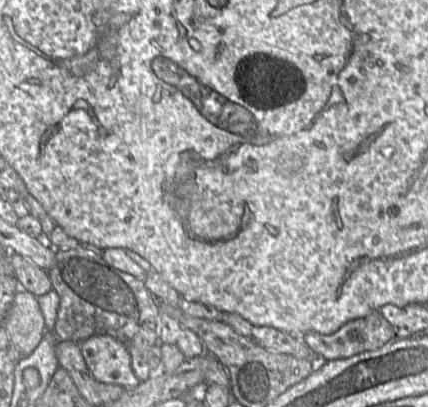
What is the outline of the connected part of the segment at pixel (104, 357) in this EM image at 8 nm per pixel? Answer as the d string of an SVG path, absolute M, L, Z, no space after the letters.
M95 335L79 344L81 354L92 377L103 384L132 389L141 382L131 367L125 346L109 335Z

